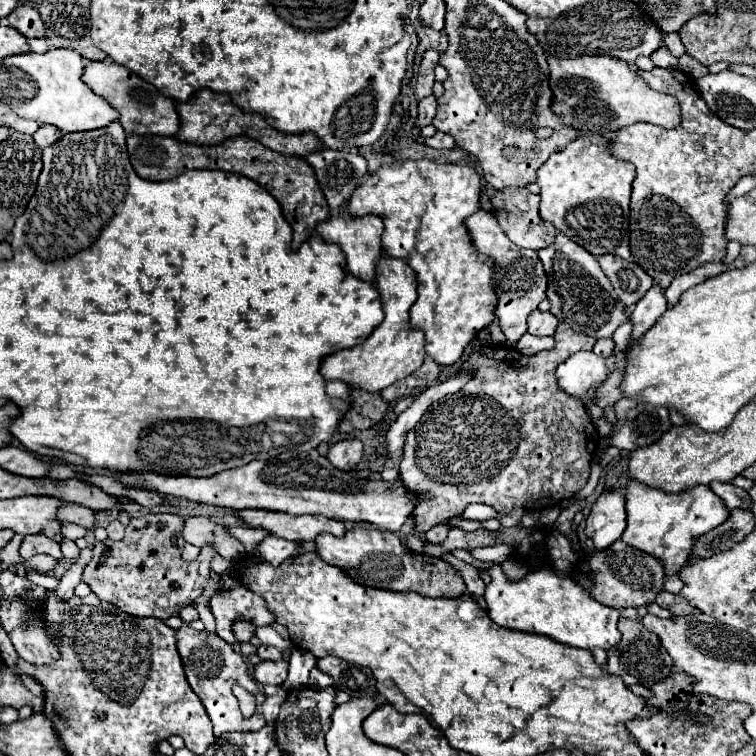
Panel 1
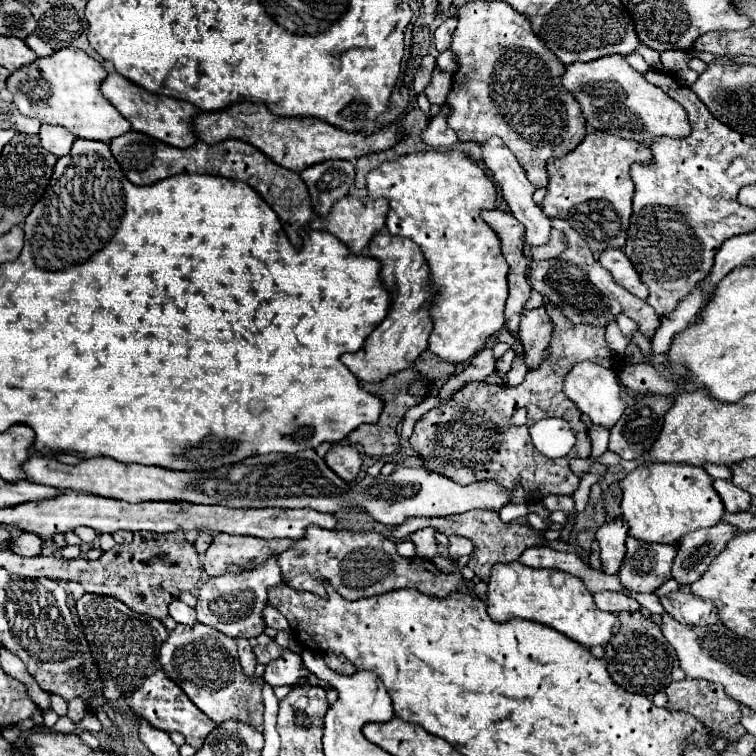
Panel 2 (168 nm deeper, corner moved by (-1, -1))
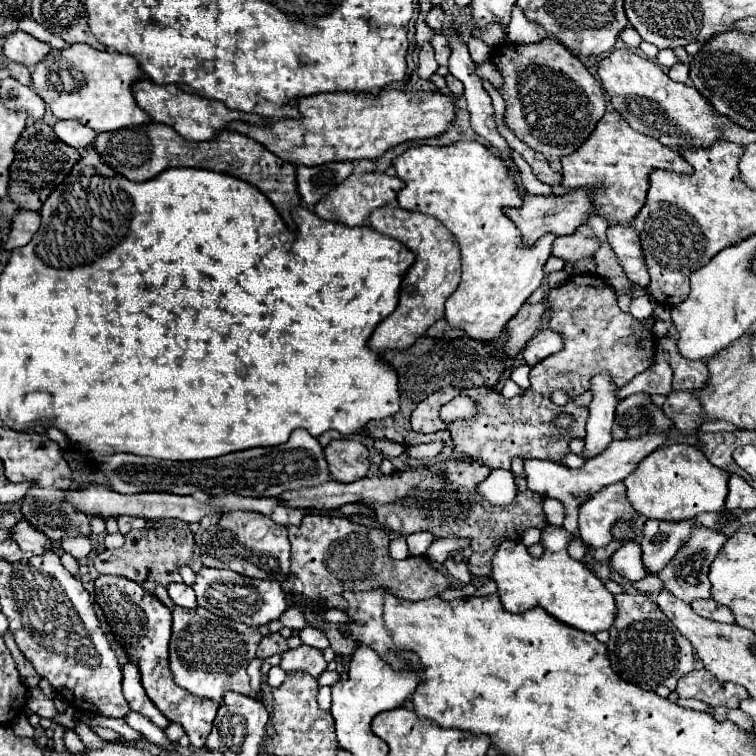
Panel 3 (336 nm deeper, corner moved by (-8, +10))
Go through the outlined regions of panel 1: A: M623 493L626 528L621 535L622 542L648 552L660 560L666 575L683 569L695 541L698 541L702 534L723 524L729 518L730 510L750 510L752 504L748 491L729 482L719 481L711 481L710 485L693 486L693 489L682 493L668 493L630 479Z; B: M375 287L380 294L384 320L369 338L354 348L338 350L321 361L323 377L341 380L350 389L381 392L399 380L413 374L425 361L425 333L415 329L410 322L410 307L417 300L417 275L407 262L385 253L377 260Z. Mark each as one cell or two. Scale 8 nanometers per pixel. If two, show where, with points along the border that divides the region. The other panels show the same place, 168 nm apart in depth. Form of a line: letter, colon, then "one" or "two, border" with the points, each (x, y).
A: two, border (709, 485), (708, 487), (729, 510)
B: one

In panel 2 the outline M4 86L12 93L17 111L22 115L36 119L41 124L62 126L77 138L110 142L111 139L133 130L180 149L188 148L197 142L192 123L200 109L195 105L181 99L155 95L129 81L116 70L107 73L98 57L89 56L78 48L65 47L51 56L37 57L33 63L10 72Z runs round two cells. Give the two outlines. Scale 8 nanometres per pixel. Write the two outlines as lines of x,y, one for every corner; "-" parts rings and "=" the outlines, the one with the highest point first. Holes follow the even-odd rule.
65,47
51,56
37,57
33,63
10,72
4,88
12,93
17,111
25,117
36,119
41,124
62,126
77,138
110,142
111,139
131,131
131,126
116,107
102,96
100,84
106,75
107,71
102,67
102,63
99,63
98,57
89,56
78,48
=
116,70
107,73
100,84
100,91
102,96
108,99
116,110
129,121
131,130
144,133
144,135
180,149
188,148
197,142
197,137
193,135
192,123
195,115
200,113
200,109
197,109
192,103
155,95
146,91
144,87
139,87
136,83
129,81

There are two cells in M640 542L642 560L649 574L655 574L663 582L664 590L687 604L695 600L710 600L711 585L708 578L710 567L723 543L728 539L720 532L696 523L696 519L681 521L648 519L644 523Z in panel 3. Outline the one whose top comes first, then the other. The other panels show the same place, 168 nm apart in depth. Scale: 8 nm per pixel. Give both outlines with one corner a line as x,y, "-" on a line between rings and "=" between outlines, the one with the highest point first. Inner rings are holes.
648,519
640,542
642,560
649,574
657,575
691,537
696,519
681,521
=
696,524
688,542
679,548
665,568
660,569
656,575
663,582
664,590
687,604
692,604
695,600
712,599
708,575
710,575
711,563
718,556
719,550
723,548
723,543
727,539
728,537
720,532
710,531
709,528
703,528
703,526

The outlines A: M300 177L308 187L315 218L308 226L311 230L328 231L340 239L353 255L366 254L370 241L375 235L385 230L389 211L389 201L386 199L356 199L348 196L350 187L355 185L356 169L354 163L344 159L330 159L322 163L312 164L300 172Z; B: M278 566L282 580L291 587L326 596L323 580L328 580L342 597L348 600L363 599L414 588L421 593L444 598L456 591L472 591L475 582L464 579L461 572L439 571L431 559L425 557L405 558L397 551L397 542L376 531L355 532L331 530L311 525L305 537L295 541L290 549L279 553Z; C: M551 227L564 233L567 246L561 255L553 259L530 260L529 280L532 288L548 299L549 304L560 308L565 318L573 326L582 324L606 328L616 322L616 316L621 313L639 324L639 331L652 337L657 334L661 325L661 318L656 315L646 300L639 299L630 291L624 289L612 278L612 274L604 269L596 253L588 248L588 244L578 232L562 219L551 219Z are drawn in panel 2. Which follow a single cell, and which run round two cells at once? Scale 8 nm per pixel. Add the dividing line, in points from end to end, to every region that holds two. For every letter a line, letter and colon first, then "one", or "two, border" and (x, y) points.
A: two, border (347, 196), (340, 198), (323, 216), (316, 215)
B: one
C: one

